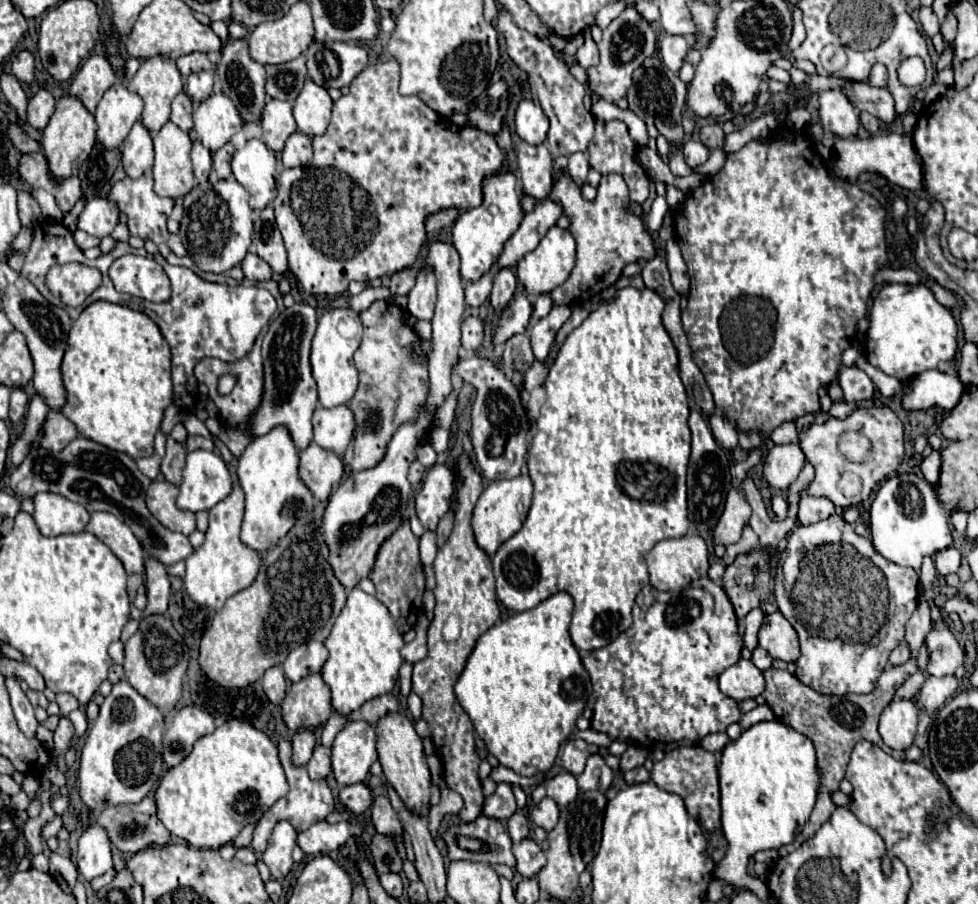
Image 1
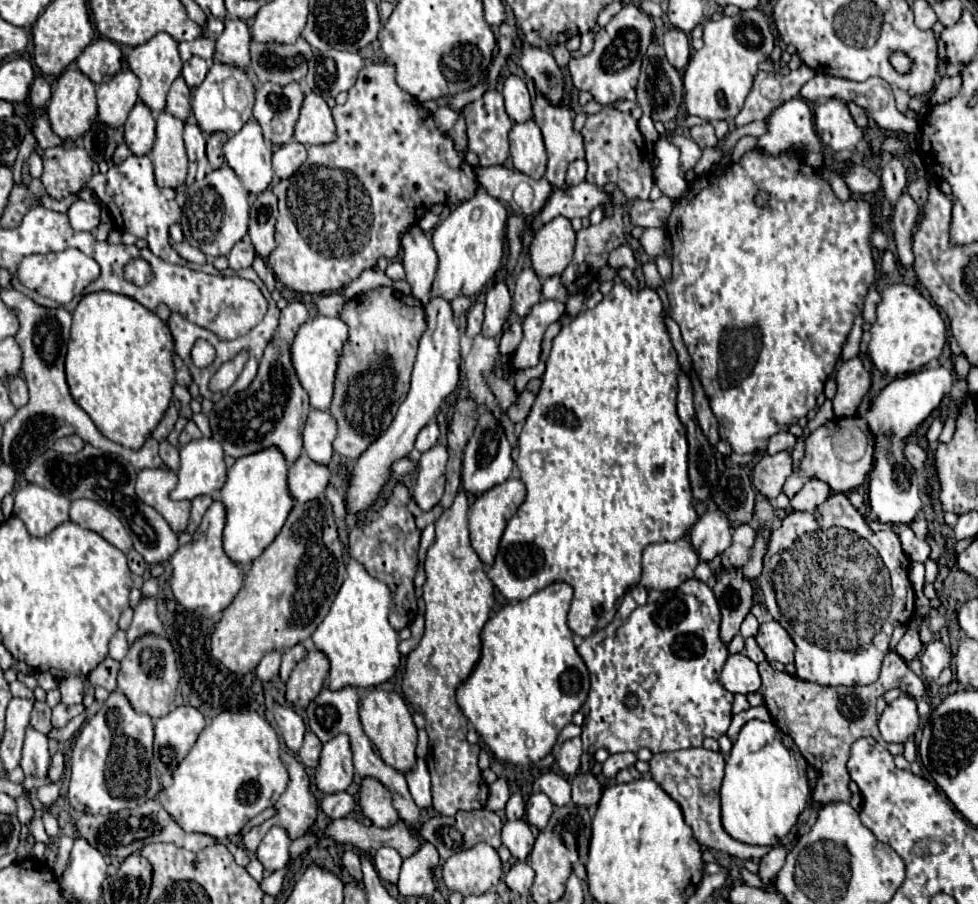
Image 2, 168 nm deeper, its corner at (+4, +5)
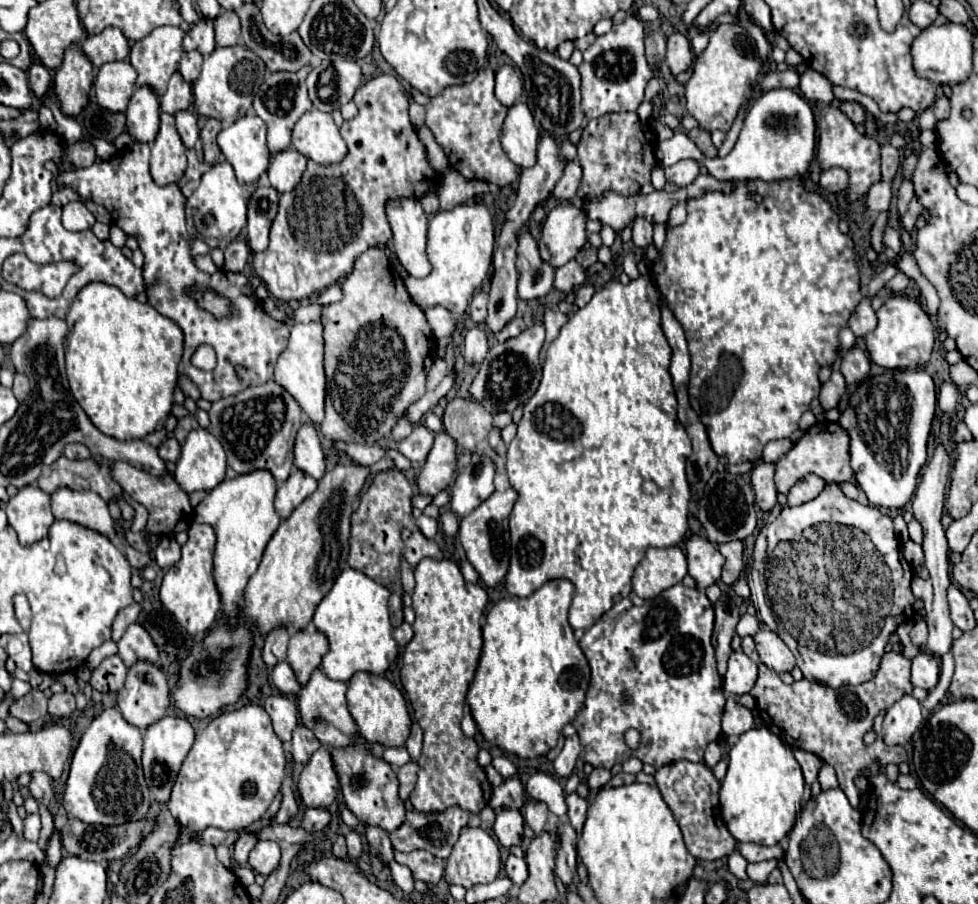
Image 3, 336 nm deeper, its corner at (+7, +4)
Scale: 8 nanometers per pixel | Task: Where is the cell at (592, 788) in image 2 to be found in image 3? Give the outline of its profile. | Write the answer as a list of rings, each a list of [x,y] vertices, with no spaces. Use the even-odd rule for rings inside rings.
[[[571,793],[571,795],[567,795],[567,807],[569,807],[569,811],[567,811],[567,817],[569,817],[569,823],[571,823],[571,827],[577,831],[577,835],[581,833],[581,829],[583,829],[583,823],[585,823],[585,819],[587,819],[587,801],[585,799],[581,799],[577,793]]]

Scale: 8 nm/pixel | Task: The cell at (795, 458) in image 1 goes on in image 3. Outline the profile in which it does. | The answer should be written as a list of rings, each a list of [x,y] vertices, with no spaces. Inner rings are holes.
[[[759,463],[751,471],[751,485],[755,491],[755,503],[761,511],[771,511],[777,505],[777,491],[775,491],[775,465],[773,463]]]

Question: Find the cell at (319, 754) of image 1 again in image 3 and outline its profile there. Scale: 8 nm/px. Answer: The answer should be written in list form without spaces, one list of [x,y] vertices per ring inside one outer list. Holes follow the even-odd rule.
[[[297,725],[297,729],[293,731],[293,749],[291,749],[291,755],[297,763],[307,763],[309,757],[321,747],[321,743],[317,741],[317,737],[313,737],[313,731],[311,729],[305,729],[305,725]]]

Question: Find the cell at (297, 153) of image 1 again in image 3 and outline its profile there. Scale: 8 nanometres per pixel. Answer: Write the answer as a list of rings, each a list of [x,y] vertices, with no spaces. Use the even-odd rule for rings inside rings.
[[[293,147],[273,155],[271,165],[269,165],[269,181],[271,181],[271,185],[279,193],[293,191],[301,181],[305,165],[307,165],[305,155],[297,153]]]

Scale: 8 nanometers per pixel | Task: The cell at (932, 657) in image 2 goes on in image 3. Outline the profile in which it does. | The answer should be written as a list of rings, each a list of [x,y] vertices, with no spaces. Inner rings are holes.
[[[919,653],[913,659],[911,667],[911,683],[913,687],[921,687],[931,691],[939,681],[939,659],[929,653]]]

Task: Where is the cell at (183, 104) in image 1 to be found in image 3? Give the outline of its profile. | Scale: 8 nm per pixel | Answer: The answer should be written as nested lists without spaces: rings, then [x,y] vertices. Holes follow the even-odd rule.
[[[173,73],[171,81],[169,81],[169,87],[167,91],[159,97],[161,101],[161,111],[165,113],[177,113],[181,109],[187,109],[191,105],[191,99],[193,99],[193,93],[191,93],[191,83],[187,83],[181,73]]]

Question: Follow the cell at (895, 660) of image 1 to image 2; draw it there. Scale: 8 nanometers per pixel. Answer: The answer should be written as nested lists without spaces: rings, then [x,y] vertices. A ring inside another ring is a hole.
[[[906,632],[902,636],[902,640],[896,644],[896,654],[902,656],[906,662],[910,662],[912,658],[916,658],[916,654],[922,650],[922,644],[920,644],[920,638],[916,632]]]

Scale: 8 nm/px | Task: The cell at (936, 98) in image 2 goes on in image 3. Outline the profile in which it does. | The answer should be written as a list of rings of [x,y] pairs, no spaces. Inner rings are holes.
[[[939,97],[933,105],[931,105],[931,111],[935,113],[937,121],[943,121],[949,117],[949,99],[947,97]]]

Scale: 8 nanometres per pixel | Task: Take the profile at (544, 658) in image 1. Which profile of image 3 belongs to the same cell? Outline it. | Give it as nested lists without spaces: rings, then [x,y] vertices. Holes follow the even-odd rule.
[[[553,579],[553,581],[547,581],[545,585],[541,585],[535,593],[531,593],[529,597],[523,597],[523,599],[501,599],[499,603],[495,603],[491,607],[491,611],[487,613],[487,619],[485,619],[485,625],[483,625],[483,647],[481,647],[481,657],[479,657],[479,665],[477,665],[477,671],[475,671],[475,677],[473,677],[473,683],[469,685],[469,693],[467,693],[467,705],[471,707],[471,713],[473,713],[473,719],[475,723],[479,725],[481,733],[485,735],[487,741],[495,743],[499,749],[503,749],[505,753],[513,753],[513,755],[519,755],[519,757],[539,757],[539,755],[545,755],[549,749],[553,749],[557,745],[557,739],[563,731],[563,727],[567,723],[571,723],[577,715],[577,711],[581,709],[583,701],[585,701],[585,693],[587,693],[587,687],[589,687],[589,663],[587,663],[587,657],[585,653],[581,651],[579,643],[575,641],[573,637],[573,629],[567,621],[567,611],[569,611],[569,605],[571,605],[571,599],[573,599],[573,583],[569,579]]]

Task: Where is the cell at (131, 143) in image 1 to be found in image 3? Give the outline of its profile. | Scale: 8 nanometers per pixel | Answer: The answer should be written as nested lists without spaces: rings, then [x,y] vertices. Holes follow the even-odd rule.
[[[139,87],[127,107],[127,131],[135,141],[151,143],[159,129],[159,97],[151,87]]]

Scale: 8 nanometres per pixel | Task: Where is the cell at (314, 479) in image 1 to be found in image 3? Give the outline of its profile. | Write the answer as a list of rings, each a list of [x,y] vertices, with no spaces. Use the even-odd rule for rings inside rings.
[[[293,469],[291,477],[279,485],[277,495],[275,495],[275,511],[281,519],[287,519],[293,509],[303,503],[305,497],[309,497],[317,489],[317,481],[299,469]]]

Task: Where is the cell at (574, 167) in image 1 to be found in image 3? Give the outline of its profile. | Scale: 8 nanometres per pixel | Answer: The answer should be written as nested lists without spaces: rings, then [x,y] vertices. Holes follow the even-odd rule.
[[[569,161],[565,165],[561,179],[557,181],[557,185],[553,189],[553,195],[561,201],[573,201],[579,191],[579,183],[581,183],[581,165],[579,165],[579,161]]]

